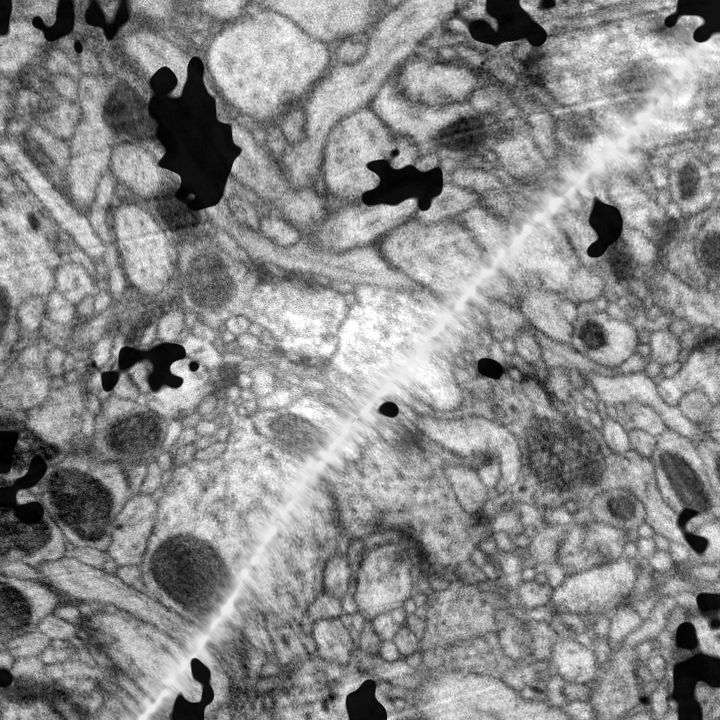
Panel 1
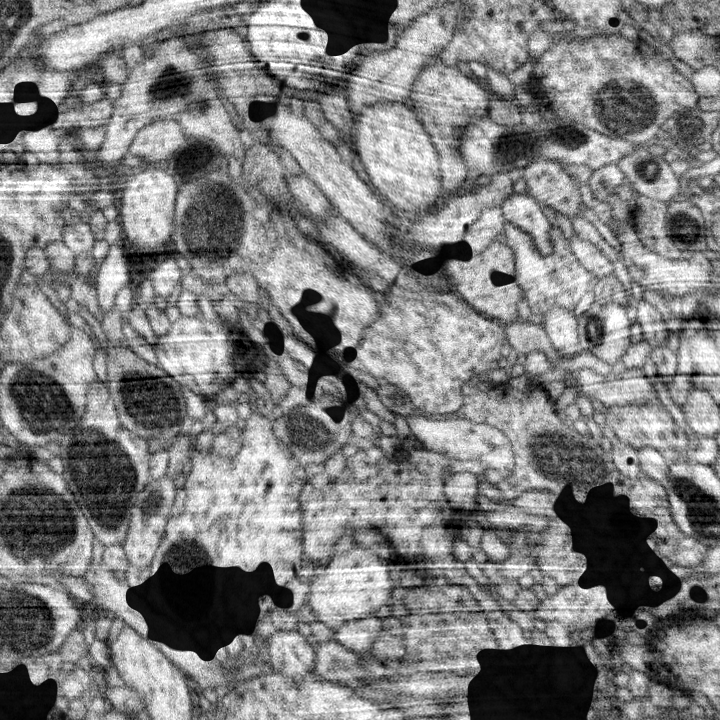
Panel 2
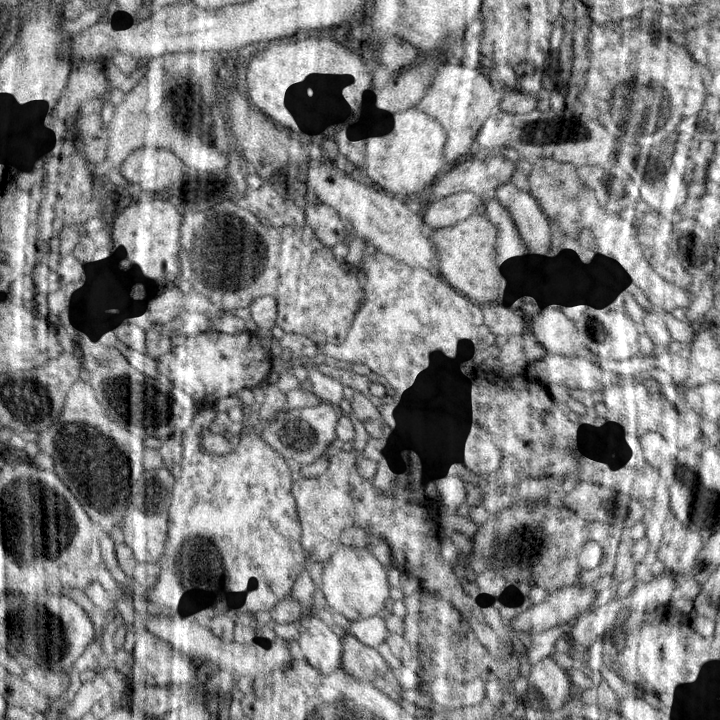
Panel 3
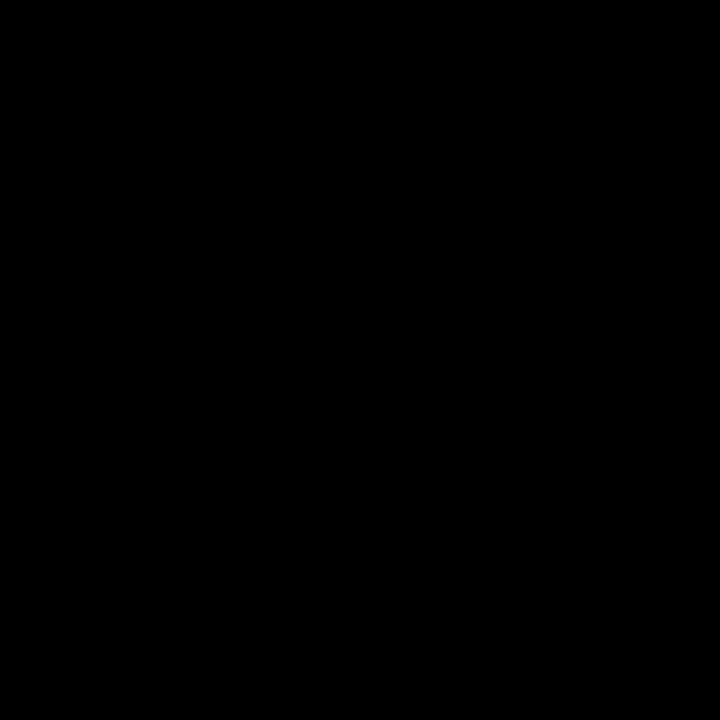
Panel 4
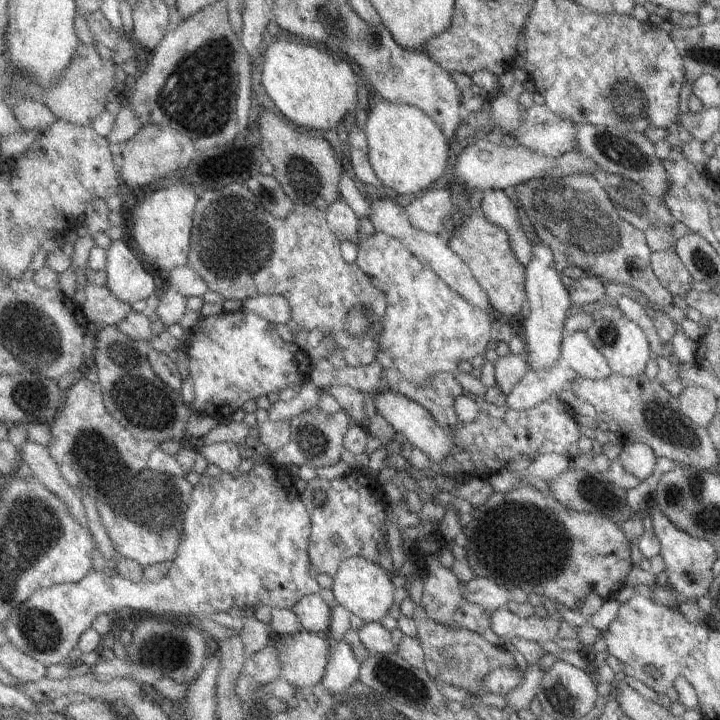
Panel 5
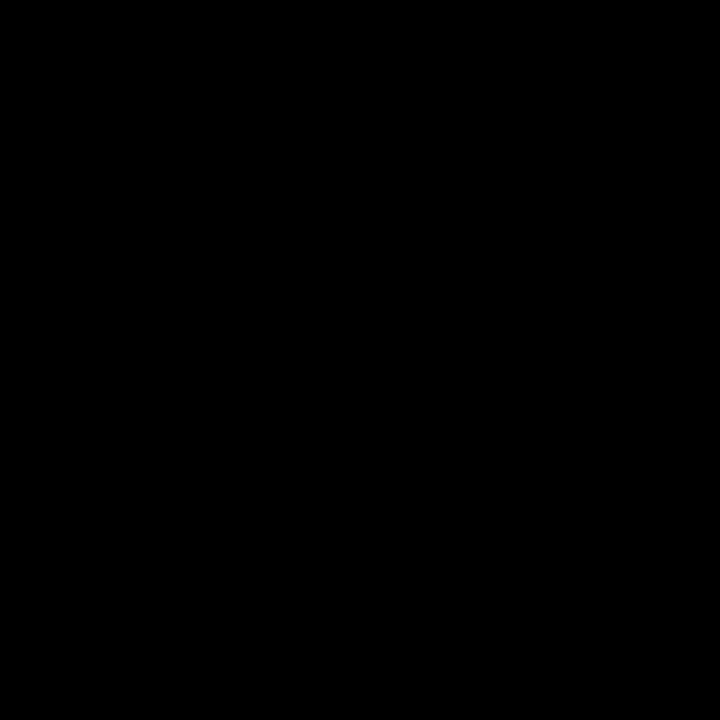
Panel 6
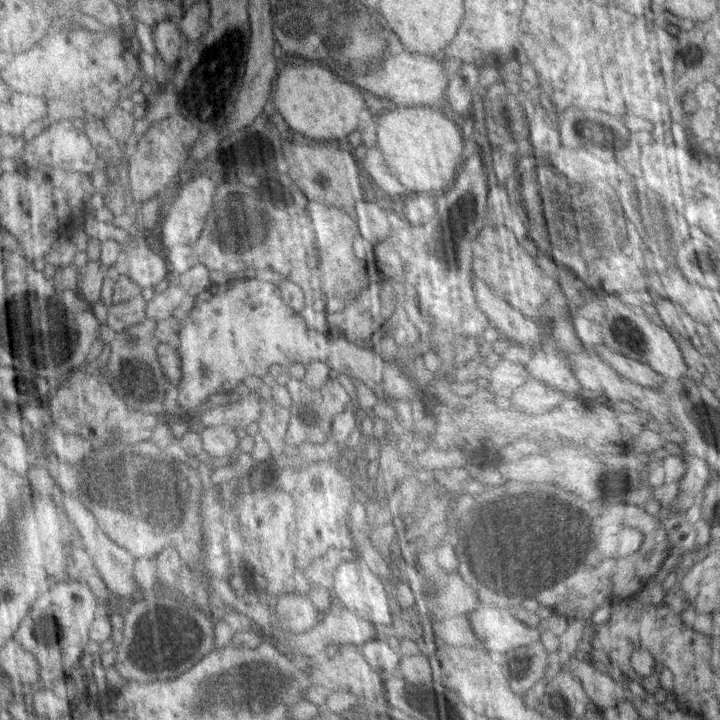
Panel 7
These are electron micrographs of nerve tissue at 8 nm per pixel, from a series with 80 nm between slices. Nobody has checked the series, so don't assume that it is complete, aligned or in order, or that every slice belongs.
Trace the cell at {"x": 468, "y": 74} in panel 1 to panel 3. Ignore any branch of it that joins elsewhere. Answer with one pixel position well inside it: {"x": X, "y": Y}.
{"x": 459, "y": 96}

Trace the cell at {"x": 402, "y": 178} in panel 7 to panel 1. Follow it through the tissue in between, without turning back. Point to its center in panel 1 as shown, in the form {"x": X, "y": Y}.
{"x": 358, "y": 154}

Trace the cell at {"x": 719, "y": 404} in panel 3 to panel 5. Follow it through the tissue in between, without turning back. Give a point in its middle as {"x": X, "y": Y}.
{"x": 698, "y": 404}

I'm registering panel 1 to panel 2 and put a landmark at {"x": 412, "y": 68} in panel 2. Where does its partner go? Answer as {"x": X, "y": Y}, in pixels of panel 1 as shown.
{"x": 381, "y": 71}

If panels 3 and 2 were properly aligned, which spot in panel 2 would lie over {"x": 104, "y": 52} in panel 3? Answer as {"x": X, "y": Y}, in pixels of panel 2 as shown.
{"x": 111, "y": 43}

